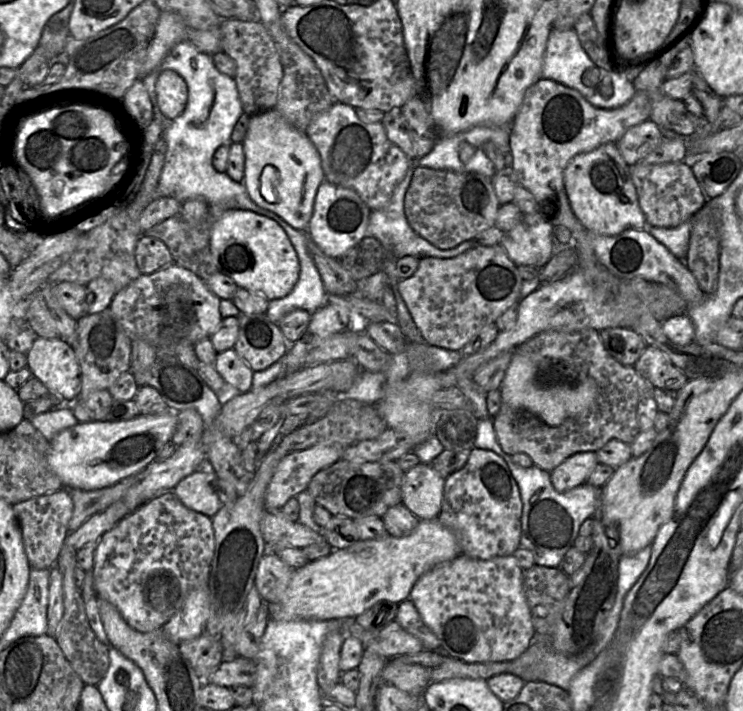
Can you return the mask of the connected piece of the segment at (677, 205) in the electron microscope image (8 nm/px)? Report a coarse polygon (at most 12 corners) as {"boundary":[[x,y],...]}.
{"boundary":[[691,162],[630,166],[648,227],[677,227],[707,201]]}

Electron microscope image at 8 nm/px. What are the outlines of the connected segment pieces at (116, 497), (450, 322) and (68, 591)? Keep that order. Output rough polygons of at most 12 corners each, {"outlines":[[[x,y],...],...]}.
{"outlines":[[[130,476],[99,490],[69,489],[74,532],[119,501],[134,483]],[[501,245],[421,258],[398,290],[425,343],[461,351],[520,301]],[[63,544],[55,562],[63,616],[54,639],[84,684],[109,667],[109,644],[92,631],[73,581],[77,551]]]}

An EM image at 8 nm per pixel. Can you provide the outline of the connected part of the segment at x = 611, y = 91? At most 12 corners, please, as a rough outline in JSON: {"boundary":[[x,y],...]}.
{"boundary":[[574,29],[550,32],[541,78],[614,109],[636,93],[597,66]]}

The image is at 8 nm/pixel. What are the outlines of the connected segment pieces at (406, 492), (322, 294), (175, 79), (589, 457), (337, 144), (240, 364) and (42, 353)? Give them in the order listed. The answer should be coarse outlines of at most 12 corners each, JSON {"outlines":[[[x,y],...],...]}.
{"outlines":[[[424,463],[404,472],[402,504],[437,518],[445,478]],[[278,220],[297,253],[300,274],[288,295],[269,301],[277,325],[286,314],[312,315],[328,296],[307,248],[307,231]],[[174,70],[160,73],[157,104],[167,119],[183,113],[188,86]],[[594,451],[578,452],[550,472],[566,492],[587,480],[598,464]],[[335,102],[305,130],[325,181],[385,207],[413,164]],[[232,348],[214,368],[231,393],[252,389],[254,371]],[[36,337],[27,353],[32,377],[72,404],[81,370],[62,338]]]}

